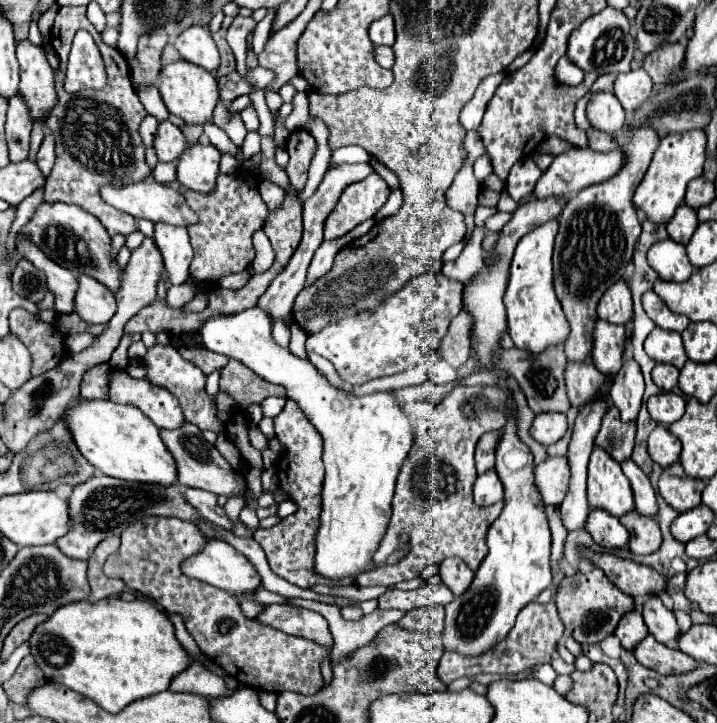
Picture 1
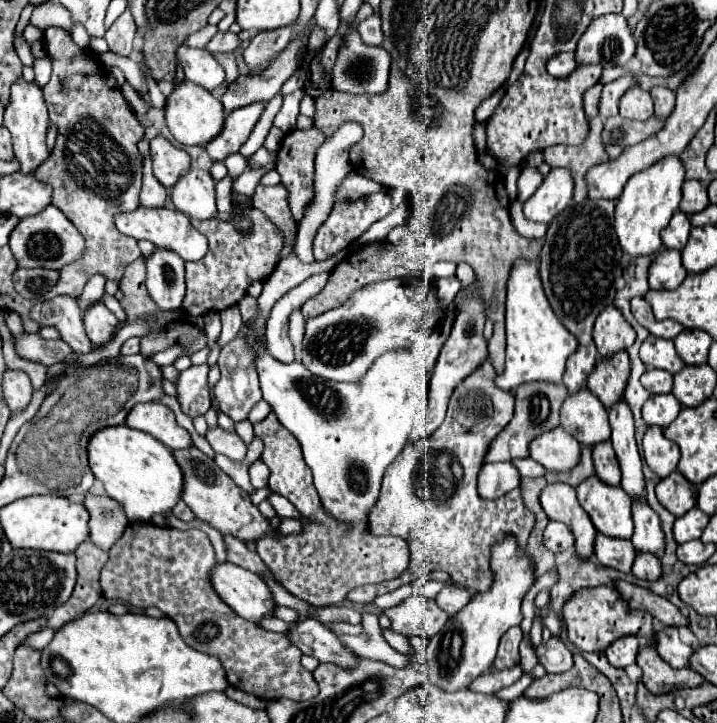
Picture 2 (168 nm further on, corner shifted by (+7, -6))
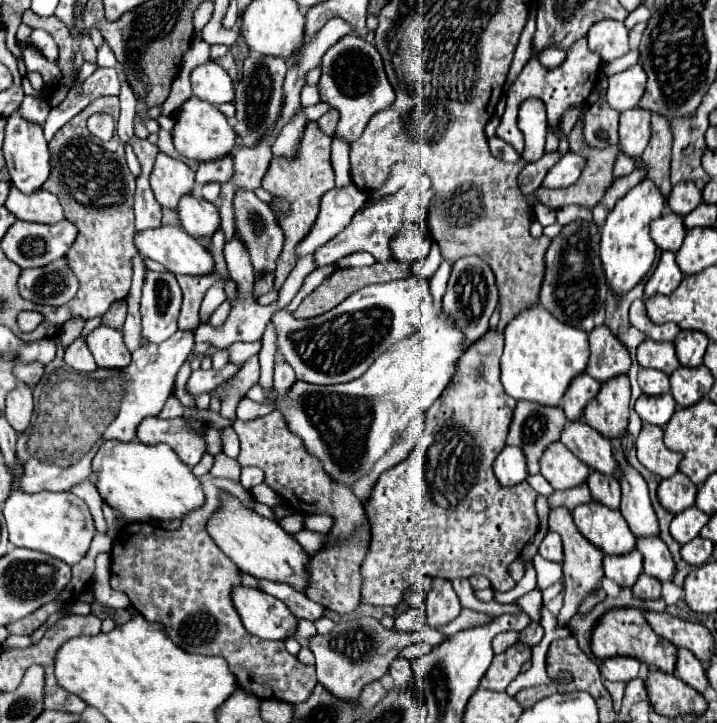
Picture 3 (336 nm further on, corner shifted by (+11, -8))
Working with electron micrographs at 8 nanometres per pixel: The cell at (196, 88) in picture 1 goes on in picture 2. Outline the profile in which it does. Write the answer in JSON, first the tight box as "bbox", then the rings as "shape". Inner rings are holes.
{"bbox":[165,81,225,145],"shape":[[[181,81],[173,87],[171,95],[167,97],[165,119],[169,131],[181,145],[203,145],[209,143],[209,139],[219,135],[219,131],[223,129],[225,111],[221,101],[215,99],[209,91],[205,91],[205,87],[191,81]]]}

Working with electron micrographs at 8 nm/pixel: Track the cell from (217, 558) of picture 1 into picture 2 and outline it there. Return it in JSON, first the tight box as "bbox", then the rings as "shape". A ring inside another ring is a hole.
{"bbox":[209,561,275,623],"shape":[[[225,561],[211,569],[209,579],[221,601],[225,601],[239,617],[259,623],[261,617],[273,613],[275,603],[271,591],[253,571]]]}

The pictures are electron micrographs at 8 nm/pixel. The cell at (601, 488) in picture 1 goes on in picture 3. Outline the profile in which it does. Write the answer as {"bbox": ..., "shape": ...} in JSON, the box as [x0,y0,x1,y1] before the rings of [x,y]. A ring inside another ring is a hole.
{"bbox":[573,501,635,555],"shape":[[[591,501],[573,509],[573,521],[581,535],[605,555],[627,555],[635,549],[635,537],[619,511]]]}

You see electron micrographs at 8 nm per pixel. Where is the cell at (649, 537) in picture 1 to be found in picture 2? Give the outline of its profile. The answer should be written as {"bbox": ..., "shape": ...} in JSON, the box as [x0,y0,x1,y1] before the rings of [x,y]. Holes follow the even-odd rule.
{"bbox":[633,553,661,579],"shape":[[[637,553],[635,557],[635,563],[633,563],[633,575],[635,577],[641,577],[641,579],[659,579],[661,577],[661,563],[659,563],[659,557],[655,555],[641,555]]]}

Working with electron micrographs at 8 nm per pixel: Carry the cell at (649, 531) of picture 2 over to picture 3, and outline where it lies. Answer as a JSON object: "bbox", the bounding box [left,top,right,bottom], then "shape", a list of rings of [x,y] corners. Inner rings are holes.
{"bbox":[637,537,675,583],"shape":[[[649,537],[637,541],[637,549],[643,553],[643,571],[661,583],[673,581],[675,561],[667,545],[659,537]]]}

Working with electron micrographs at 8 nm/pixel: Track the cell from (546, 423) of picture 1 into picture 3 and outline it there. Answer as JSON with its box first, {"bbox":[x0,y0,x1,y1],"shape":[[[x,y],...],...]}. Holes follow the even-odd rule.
{"bbox":[541,441,589,489],"shape":[[[561,441],[549,445],[541,457],[541,475],[553,485],[553,489],[573,489],[587,481],[589,467],[579,461]]]}

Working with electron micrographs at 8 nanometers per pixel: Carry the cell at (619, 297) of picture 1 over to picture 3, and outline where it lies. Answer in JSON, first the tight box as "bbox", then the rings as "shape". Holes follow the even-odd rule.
{"bbox":[587,325,631,383],"shape":[[[605,325],[595,327],[589,333],[589,345],[591,345],[591,357],[589,357],[587,373],[595,381],[605,383],[607,379],[625,375],[629,371],[631,365],[629,353]]]}

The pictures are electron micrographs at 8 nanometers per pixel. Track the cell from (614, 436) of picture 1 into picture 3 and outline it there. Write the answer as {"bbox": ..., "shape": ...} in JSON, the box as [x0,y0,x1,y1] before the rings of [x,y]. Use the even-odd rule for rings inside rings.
{"bbox":[587,473,621,509],"shape":[[[591,473],[587,479],[587,485],[591,489],[593,501],[609,507],[609,509],[619,509],[621,501],[621,487],[613,477],[605,477],[603,473]]]}

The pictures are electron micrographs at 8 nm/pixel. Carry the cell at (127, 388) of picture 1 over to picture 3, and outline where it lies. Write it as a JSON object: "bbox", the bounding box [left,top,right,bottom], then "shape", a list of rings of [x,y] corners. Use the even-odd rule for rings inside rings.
{"bbox":[137,417,207,467],"shape":[[[147,417],[141,421],[137,429],[137,439],[145,445],[167,443],[183,463],[195,467],[207,451],[203,429],[205,423],[191,417],[175,417],[175,419],[161,419],[161,417]]]}

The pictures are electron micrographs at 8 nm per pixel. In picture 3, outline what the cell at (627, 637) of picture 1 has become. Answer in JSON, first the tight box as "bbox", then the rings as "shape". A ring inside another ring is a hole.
{"bbox":[599,657,639,683],"shape":[[[631,657],[605,659],[599,665],[599,673],[607,681],[623,681],[623,683],[629,683],[639,673],[639,661],[637,659],[631,659]]]}

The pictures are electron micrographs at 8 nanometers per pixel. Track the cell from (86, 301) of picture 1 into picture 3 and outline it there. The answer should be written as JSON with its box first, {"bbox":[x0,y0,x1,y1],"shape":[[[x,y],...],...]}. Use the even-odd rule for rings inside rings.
{"bbox":[87,327,131,369],"shape":[[[97,327],[87,337],[87,347],[95,357],[95,363],[103,369],[125,369],[131,361],[131,351],[123,343],[123,335],[111,327]]]}

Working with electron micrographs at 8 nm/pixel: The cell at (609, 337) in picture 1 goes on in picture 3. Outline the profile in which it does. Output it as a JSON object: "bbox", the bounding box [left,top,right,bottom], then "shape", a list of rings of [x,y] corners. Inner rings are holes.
{"bbox":[583,375,629,439],"shape":[[[627,375],[605,381],[599,395],[587,405],[583,419],[605,439],[621,439],[629,425],[629,397]]]}

